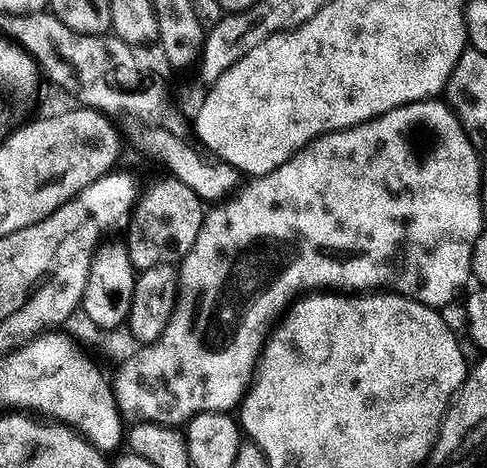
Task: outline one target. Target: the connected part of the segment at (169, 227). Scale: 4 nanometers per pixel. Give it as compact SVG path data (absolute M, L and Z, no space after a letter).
M175 178L168 180L150 189L145 196L143 193L126 230L130 262L140 272L150 270L150 266L179 265L194 246L194 238L198 238L198 230L206 215L205 201L199 200L190 186Z

